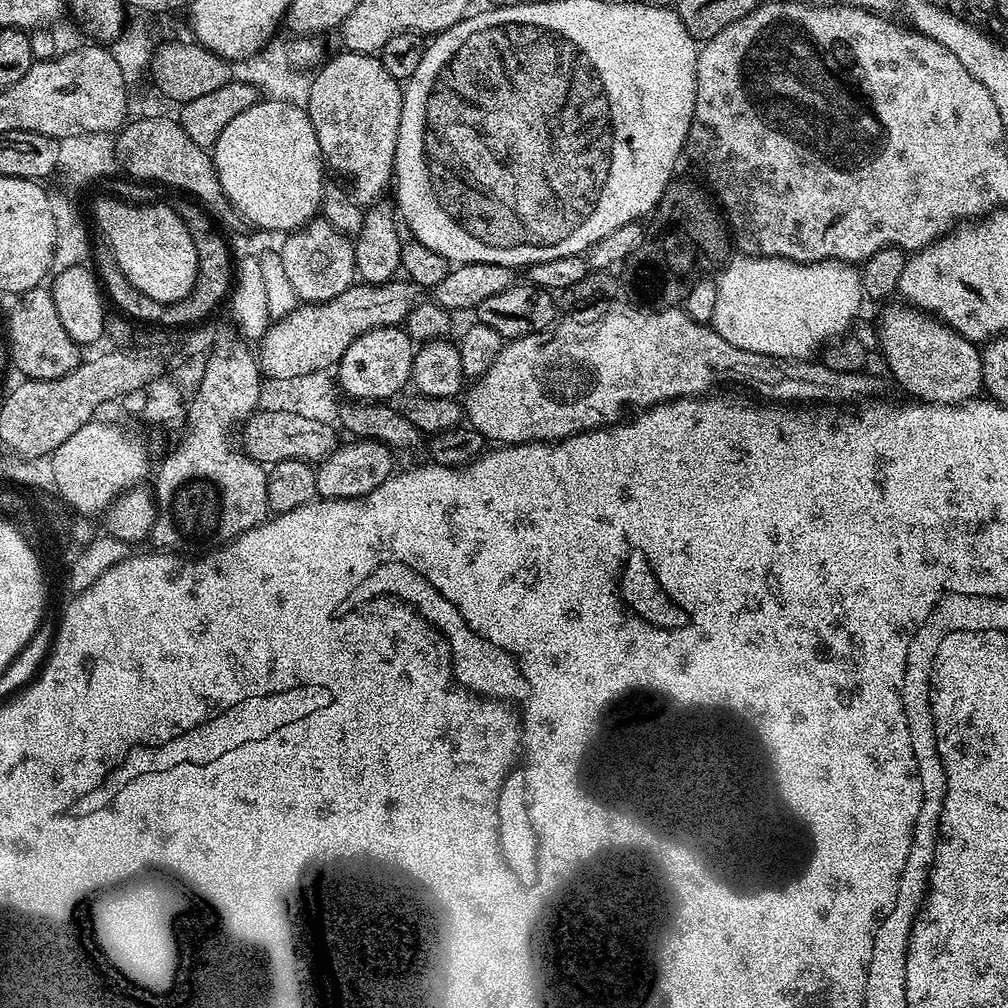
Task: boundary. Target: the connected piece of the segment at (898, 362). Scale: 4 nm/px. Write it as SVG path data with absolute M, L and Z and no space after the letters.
M889 303L889 308L880 316L880 352L888 363L887 371L891 379L899 387L901 384L912 395L909 397L925 404L964 404L967 400L977 399L984 387L980 348L935 316L929 316L928 313L919 311L907 303L899 303Z

